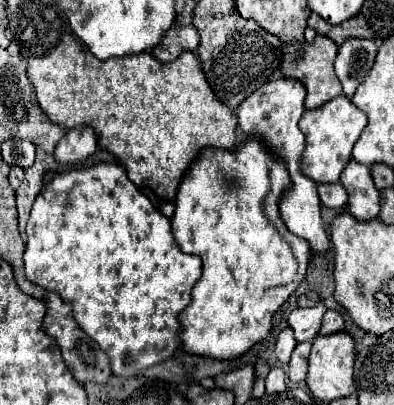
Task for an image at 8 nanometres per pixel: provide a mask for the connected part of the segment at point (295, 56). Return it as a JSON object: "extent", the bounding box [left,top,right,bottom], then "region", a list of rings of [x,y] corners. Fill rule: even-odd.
{"extent":[280,35,342,109],"region":[[[316,35],[316,39],[312,43],[292,41],[292,43],[282,45],[282,61],[280,61],[282,75],[298,79],[306,87],[306,99],[304,99],[306,109],[316,109],[316,107],[324,105],[326,101],[334,99],[336,95],[342,95],[340,81],[334,75],[334,57],[336,57],[336,53],[338,53],[338,45],[332,39],[324,37],[324,35]]]}

